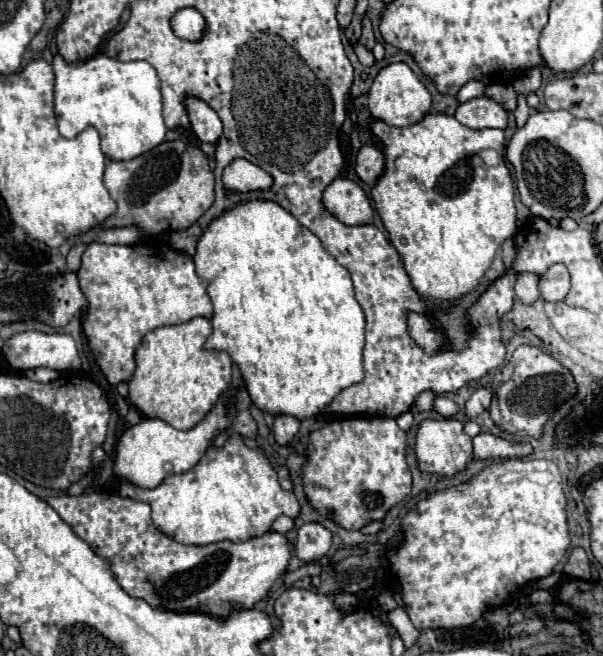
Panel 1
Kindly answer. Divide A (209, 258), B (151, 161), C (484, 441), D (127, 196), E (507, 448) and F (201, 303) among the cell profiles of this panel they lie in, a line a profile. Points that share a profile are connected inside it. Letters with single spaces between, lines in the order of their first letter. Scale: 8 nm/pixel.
A
B D
C E
F

